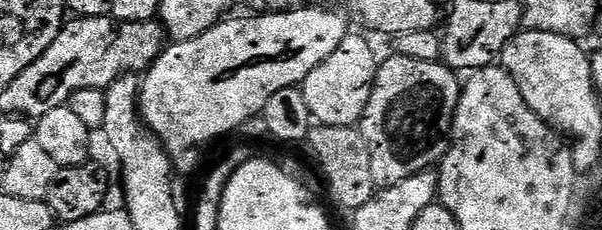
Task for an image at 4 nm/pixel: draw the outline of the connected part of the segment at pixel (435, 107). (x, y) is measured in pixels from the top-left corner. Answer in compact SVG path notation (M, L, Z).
M394 54L378 65L375 85L357 130L369 146L376 189L391 188L413 174L428 171L446 156L451 124L459 105L461 80L442 62L417 62Z

